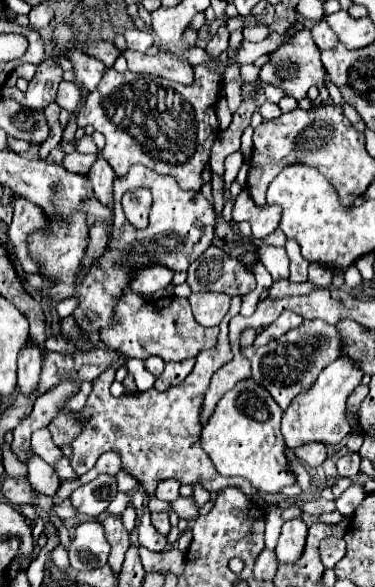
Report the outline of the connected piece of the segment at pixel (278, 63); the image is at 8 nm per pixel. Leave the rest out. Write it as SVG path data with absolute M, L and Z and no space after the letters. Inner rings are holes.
M299 31L293 39L289 39L287 43L283 43L277 51L271 53L271 61L261 67L261 81L263 83L271 83L271 85L279 85L283 87L289 95L293 95L297 101L303 99L309 91L309 87L317 85L323 87L323 77L325 77L325 69L319 57L319 49L313 43L313 37L309 31Z

